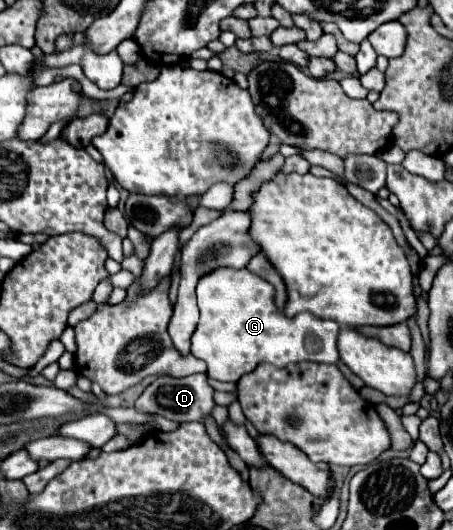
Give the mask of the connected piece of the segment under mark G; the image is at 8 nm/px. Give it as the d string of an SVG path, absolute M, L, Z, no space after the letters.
M214 270L206 274L196 288L200 322L192 336L192 354L208 364L208 376L220 382L238 382L258 364L268 362L286 368L292 362L338 362L338 324L320 320L310 312L288 318L274 304L274 286L250 270Z

